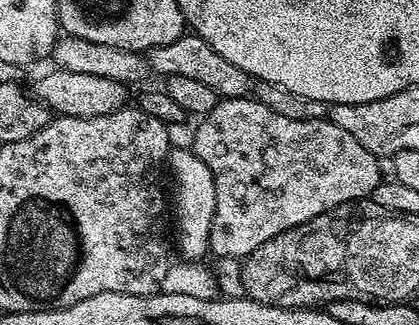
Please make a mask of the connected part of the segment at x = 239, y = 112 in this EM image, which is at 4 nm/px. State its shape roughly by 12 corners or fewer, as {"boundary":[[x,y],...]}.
{"boundary":[[217,100],[190,145],[214,175],[208,247],[248,257],[381,162],[331,119]]}

